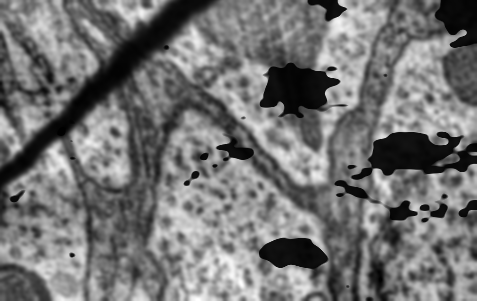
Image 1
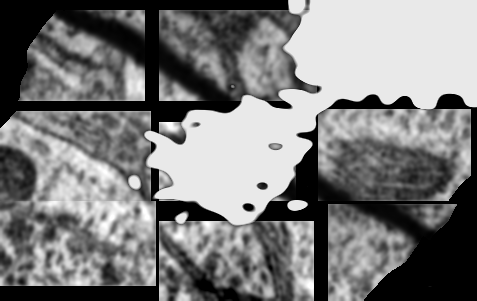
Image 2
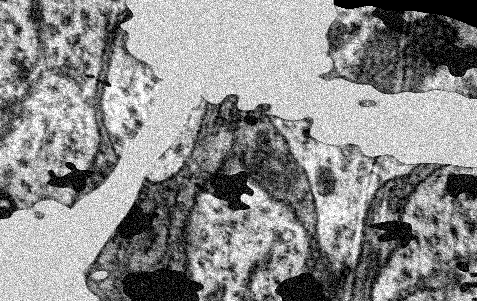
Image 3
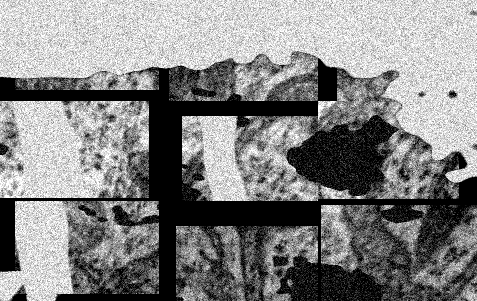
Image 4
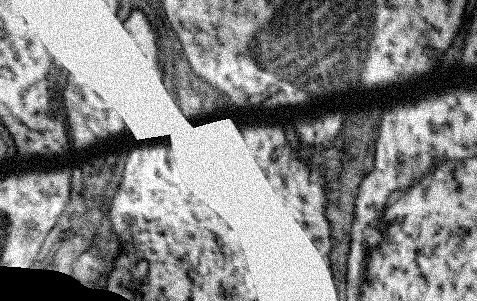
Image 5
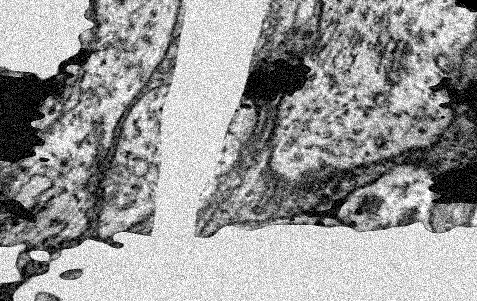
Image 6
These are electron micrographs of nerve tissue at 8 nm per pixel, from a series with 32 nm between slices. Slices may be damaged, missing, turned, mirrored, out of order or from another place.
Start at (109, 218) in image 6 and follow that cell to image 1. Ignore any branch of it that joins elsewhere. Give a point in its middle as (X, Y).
(98, 128)

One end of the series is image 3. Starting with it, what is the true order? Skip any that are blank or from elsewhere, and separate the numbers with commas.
3, 2, 6, 1, 5, 4

